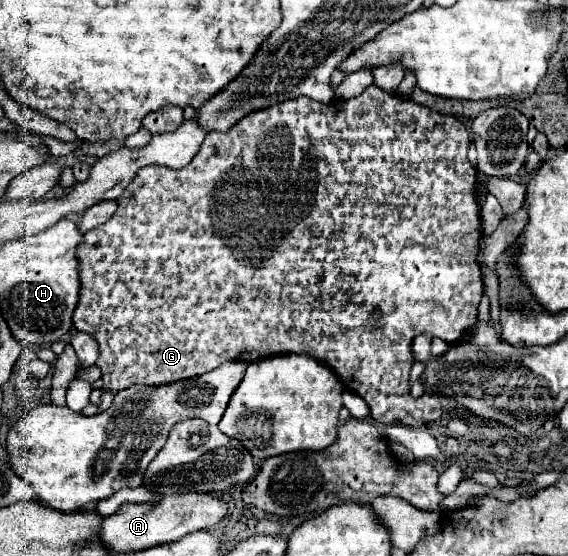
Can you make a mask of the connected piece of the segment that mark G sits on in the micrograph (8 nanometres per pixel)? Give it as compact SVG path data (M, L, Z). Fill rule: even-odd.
M372 84L360 96L350 100L332 100L330 104L320 104L312 98L300 96L258 110L242 118L226 134L210 132L200 152L186 168L140 168L136 178L118 198L118 210L114 216L106 224L88 230L78 248L82 290L72 320L76 330L94 336L100 346L96 366L102 370L104 388L118 392L130 384L160 386L200 376L226 360L254 362L272 354L302 352L330 366L340 376L344 386L368 404L376 422L392 424L396 420L406 426L422 426L438 420L442 416L438 398L430 394L418 400L410 398L408 356L412 356L412 340L418 334L430 334L452 344L476 324L478 302L484 294L482 272L476 262L482 238L482 218L476 198L476 168L466 156L468 140L470 134L456 116L432 112L430 108L424 108L412 100L382 92L382 88ZM372 310L382 312L380 326L370 322Z

